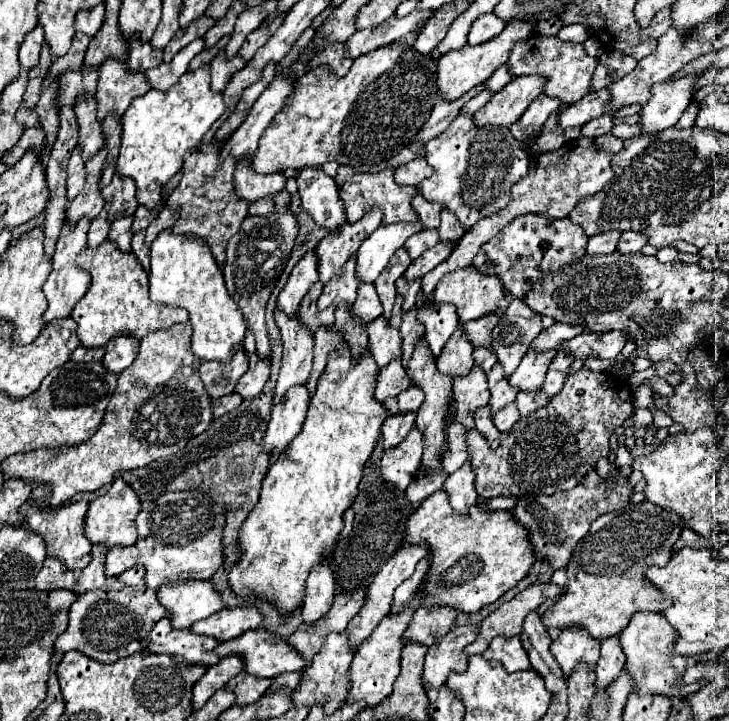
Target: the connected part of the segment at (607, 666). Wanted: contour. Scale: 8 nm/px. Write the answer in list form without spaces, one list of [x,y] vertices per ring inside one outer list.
[[[618,637],[604,639],[602,643],[602,655],[594,667],[596,671],[596,691],[608,689],[624,669],[624,653],[620,651]]]

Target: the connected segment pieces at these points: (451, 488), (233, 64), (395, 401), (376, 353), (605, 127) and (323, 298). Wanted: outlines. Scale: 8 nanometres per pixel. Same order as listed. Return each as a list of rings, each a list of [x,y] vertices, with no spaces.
[[[466,461],[458,471],[454,471],[446,481],[444,481],[444,491],[448,493],[448,501],[450,507],[456,513],[468,513],[470,507],[474,507],[478,503],[478,495],[472,483],[472,469],[470,463]]]
[[[220,51],[220,53],[210,61],[210,71],[212,71],[210,87],[212,87],[212,91],[222,91],[222,89],[224,89],[224,83],[228,83],[228,79],[232,77],[232,71],[238,71],[240,67],[244,67],[244,59],[234,57],[234,59],[228,59],[228,61],[226,61],[224,53]]]
[[[408,387],[404,393],[394,395],[392,399],[386,399],[384,407],[392,417],[392,415],[404,415],[404,413],[416,413],[422,401],[424,401],[424,393],[416,387]]]
[[[384,317],[368,325],[368,351],[380,369],[400,357],[400,333],[398,329],[392,329]]]
[[[602,115],[602,117],[596,117],[596,119],[588,121],[580,129],[580,135],[582,137],[600,137],[600,135],[610,133],[610,129],[612,129],[612,115]]]
[[[352,257],[352,259],[330,279],[328,287],[322,289],[322,295],[320,295],[318,301],[316,301],[318,311],[328,309],[330,305],[332,305],[332,307],[338,307],[338,305],[342,305],[342,303],[344,303],[346,307],[352,307],[352,303],[354,303],[354,299],[356,299],[356,289],[358,289],[354,269],[356,269],[356,261],[354,261],[354,257]]]

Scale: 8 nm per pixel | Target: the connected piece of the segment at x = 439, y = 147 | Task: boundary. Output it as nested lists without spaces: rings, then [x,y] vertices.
[[[456,117],[442,135],[426,145],[426,161],[434,167],[434,175],[420,183],[420,193],[430,203],[440,203],[454,213],[464,229],[470,229],[480,219],[504,209],[512,199],[512,185],[530,171],[530,159],[522,143],[502,127],[472,127],[472,117]]]

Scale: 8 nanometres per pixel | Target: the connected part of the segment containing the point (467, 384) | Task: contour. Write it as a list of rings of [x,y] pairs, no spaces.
[[[472,367],[468,377],[454,379],[454,405],[456,405],[456,423],[462,423],[468,431],[474,429],[474,411],[488,405],[488,383],[480,367]]]

